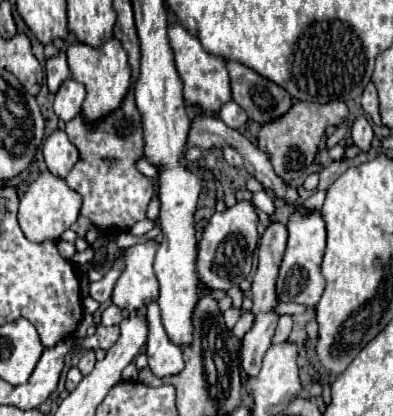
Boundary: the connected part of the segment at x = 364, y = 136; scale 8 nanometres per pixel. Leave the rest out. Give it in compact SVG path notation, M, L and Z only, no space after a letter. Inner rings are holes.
M358 117L350 129L350 137L354 139L354 145L358 145L362 151L368 151L370 149L370 143L372 143L372 125L368 123L366 117Z

